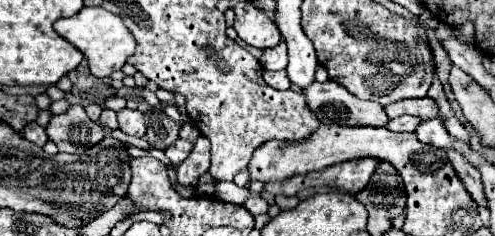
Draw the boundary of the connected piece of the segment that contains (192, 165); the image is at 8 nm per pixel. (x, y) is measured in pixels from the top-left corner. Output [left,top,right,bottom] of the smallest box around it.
[177,135,211,185]

